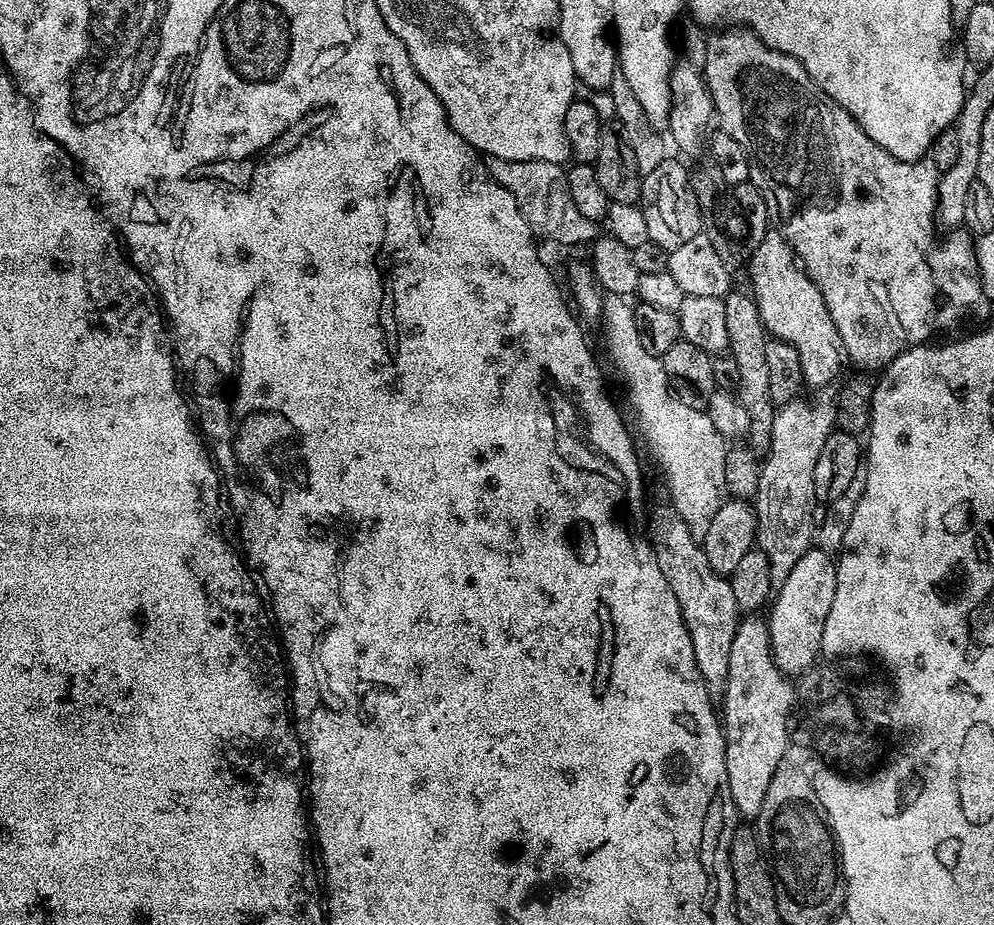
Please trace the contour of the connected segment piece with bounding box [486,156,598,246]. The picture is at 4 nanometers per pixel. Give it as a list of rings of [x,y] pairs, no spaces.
[[[493,156],[487,157],[486,163],[494,182],[514,194],[514,202],[518,202],[518,210],[522,210],[522,218],[526,218],[533,237],[541,241],[549,240],[552,244],[584,246],[591,245],[596,239],[597,221],[585,218],[578,206],[574,206],[574,198],[570,198],[568,174],[561,165],[541,160],[503,160]]]

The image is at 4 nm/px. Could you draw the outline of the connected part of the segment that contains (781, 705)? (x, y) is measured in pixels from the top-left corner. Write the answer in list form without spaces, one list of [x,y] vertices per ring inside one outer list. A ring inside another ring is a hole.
[[[760,614],[745,615],[734,630],[734,642],[730,645],[730,674],[722,693],[726,774],[730,782],[730,798],[734,798],[734,806],[741,817],[755,818],[760,812],[770,778],[774,778],[778,762],[782,762],[782,754],[786,754],[790,743],[788,718],[796,696],[789,689],[786,674],[776,664],[767,619]]]

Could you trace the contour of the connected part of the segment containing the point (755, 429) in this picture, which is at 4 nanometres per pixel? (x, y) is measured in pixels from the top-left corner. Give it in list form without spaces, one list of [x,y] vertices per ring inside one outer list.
[[[729,291],[728,295],[723,297],[728,339],[726,352],[734,358],[735,365],[738,366],[734,395],[738,402],[742,402],[746,418],[749,419],[747,447],[757,454],[764,454],[770,446],[770,430],[774,426],[774,414],[777,410],[777,405],[773,404],[770,398],[770,381],[766,378],[766,342],[770,337],[756,309],[756,301],[747,291],[736,291]]]

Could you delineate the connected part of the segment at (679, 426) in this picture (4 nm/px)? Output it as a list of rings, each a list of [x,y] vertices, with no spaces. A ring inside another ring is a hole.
[[[623,296],[603,297],[604,348],[628,391],[628,404],[636,415],[636,424],[668,483],[671,507],[688,528],[703,530],[710,526],[710,518],[718,514],[726,499],[726,442],[714,430],[707,411],[691,408],[668,389],[670,381],[664,361],[643,349],[638,330],[634,327],[632,309],[633,305]]]

